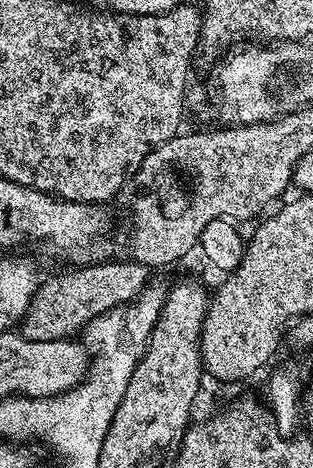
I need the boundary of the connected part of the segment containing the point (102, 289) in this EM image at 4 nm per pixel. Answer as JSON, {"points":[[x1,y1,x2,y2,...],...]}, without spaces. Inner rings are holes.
{"points":[[108,259,83,263,60,277,51,277,40,284,33,308,21,322,21,332,30,341,62,341,76,336,90,321,114,309,130,305,150,282,150,268,130,259]]}

